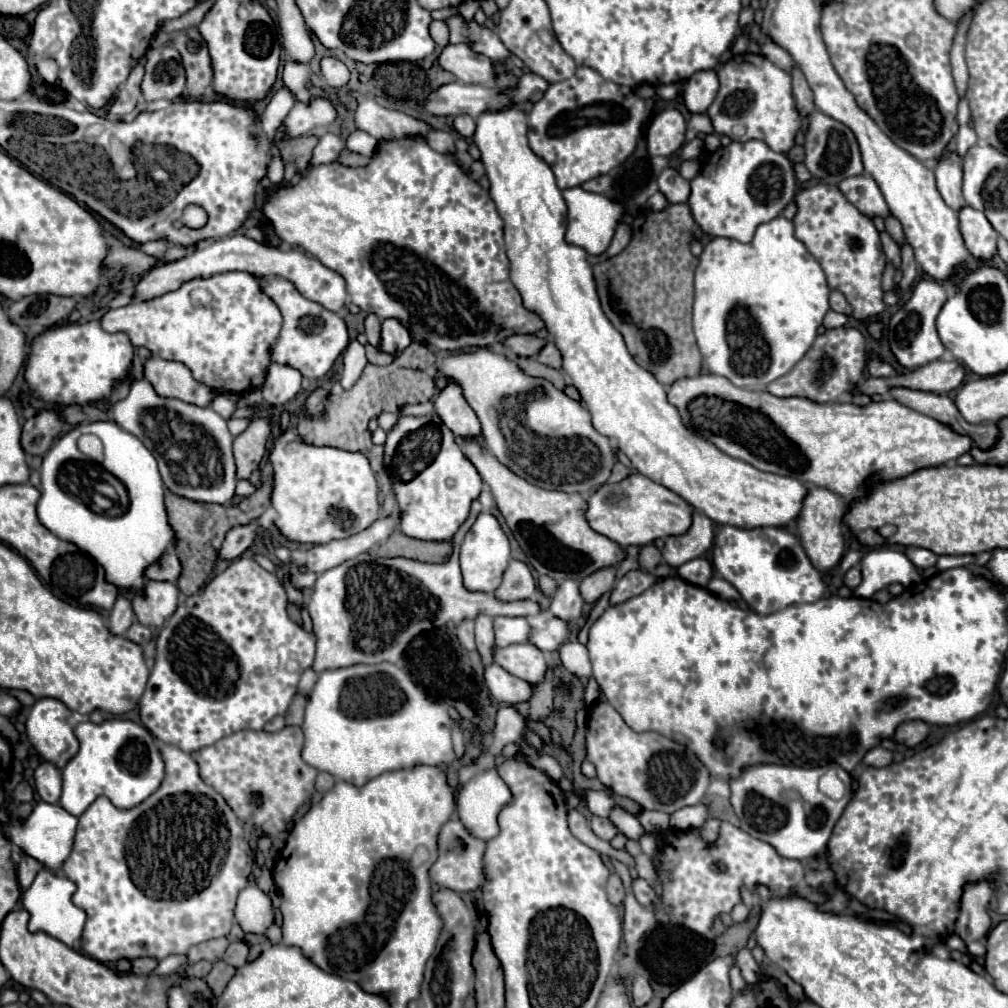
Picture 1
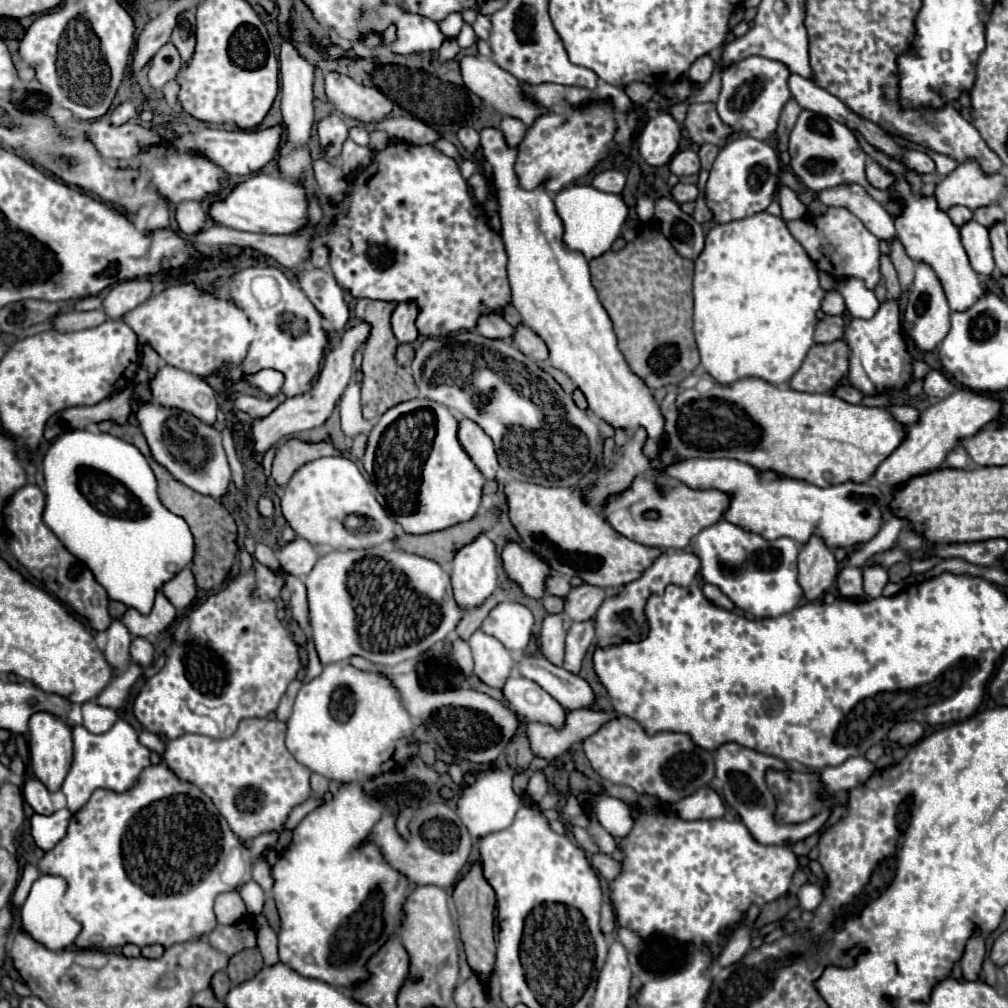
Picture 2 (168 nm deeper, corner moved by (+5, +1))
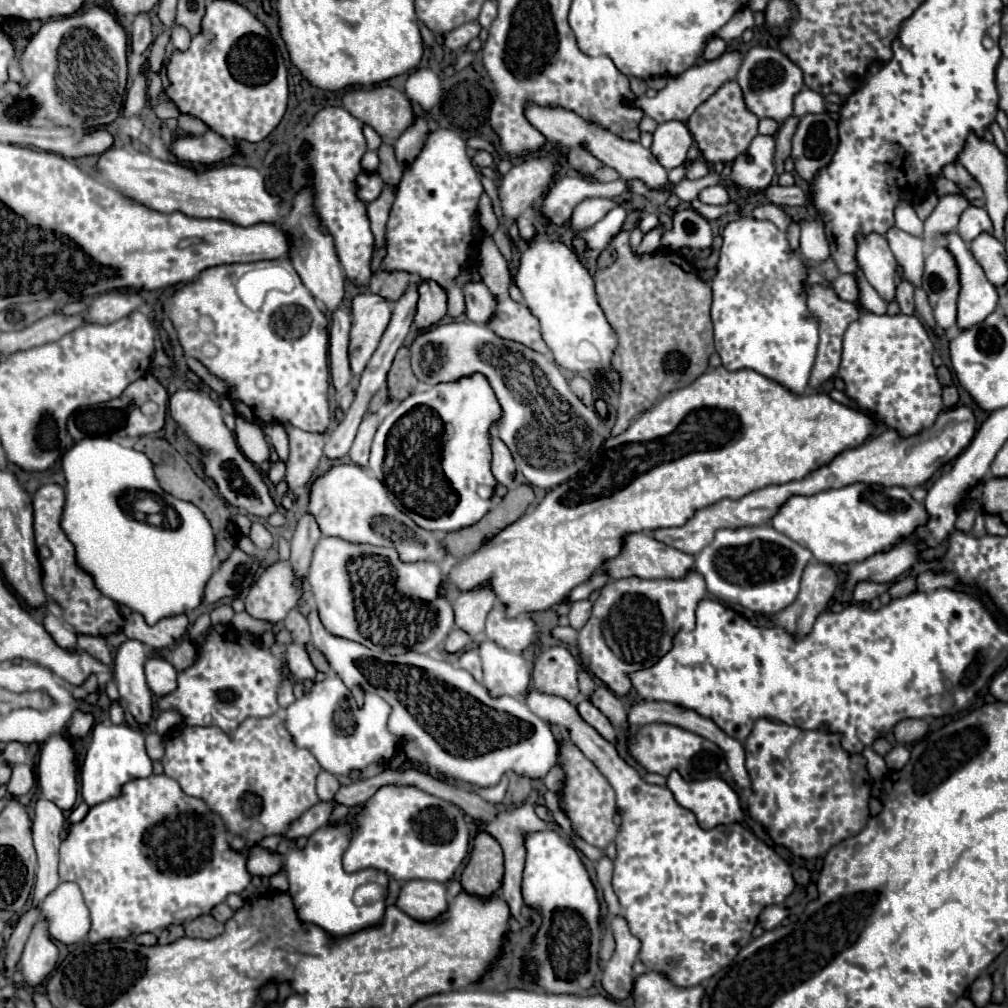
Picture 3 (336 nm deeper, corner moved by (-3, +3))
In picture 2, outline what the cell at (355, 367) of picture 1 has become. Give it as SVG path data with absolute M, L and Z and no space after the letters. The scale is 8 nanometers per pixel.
M356 373L348 381L348 385L340 397L338 407L340 407L342 431L346 437L354 437L358 433L370 431L370 421L362 419L362 413L360 413L360 385L356 379Z

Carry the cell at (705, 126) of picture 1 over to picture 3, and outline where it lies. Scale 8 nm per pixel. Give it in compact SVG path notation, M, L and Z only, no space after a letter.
M732 79L730 83L724 83L706 103L696 107L694 115L686 121L686 127L690 129L702 157L706 163L732 163L740 153L746 153L752 139L758 135L758 117L742 103L742 89Z

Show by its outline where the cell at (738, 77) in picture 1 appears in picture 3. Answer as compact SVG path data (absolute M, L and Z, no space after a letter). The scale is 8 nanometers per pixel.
M752 47L744 59L742 67L736 75L736 81L740 83L744 91L744 99L748 109L758 115L760 119L770 117L776 121L784 121L786 117L792 115L794 109L794 97L804 89L804 79L802 71L796 63L792 63L780 49L770 49L770 47Z

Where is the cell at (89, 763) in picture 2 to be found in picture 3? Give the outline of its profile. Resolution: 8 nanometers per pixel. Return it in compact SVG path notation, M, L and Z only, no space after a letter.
M98 723L94 727L90 747L86 751L86 759L82 765L82 797L90 807L118 797L122 793L124 783L150 775L152 775L152 761L146 753L142 731L130 725Z

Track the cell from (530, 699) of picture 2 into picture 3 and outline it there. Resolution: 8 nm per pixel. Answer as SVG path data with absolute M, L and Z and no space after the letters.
M530 691L526 699L528 707L544 721L560 725L570 731L572 741L578 749L598 767L616 791L616 805L622 815L616 837L616 859L614 859L614 893L620 899L622 915L626 917L630 931L640 939L642 947L638 959L650 969L664 975L676 987L696 987L728 967L738 951L750 943L752 929L756 927L758 915L766 905L782 905L784 899L794 891L790 865L764 841L760 841L750 829L740 823L720 825L704 831L694 813L684 809L674 799L668 787L646 783L640 773L628 765L592 725L588 725L562 697L544 695Z

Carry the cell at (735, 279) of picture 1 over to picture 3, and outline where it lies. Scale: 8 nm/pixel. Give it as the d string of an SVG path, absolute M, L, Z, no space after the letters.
M744 217L740 221L732 221L726 225L724 233L722 233L722 247L720 247L720 261L718 261L718 273L712 279L712 291L714 291L714 301L712 301L712 323L714 323L714 343L716 343L716 351L722 357L722 365L728 371L740 371L740 369L752 369L764 377L768 377L774 383L780 383L782 387L786 387L790 393L794 395L802 395L808 379L810 379L810 371L814 367L814 357L816 357L816 347L818 347L818 321L814 317L806 317L806 291L802 291L804 279L806 279L806 265L802 255L790 253L790 245L786 239L786 233L780 231L772 221L760 221L754 217Z

